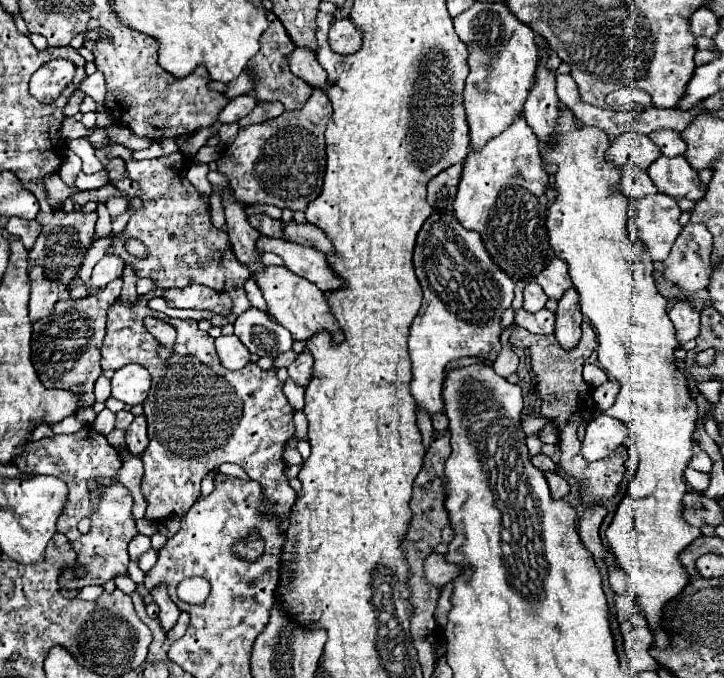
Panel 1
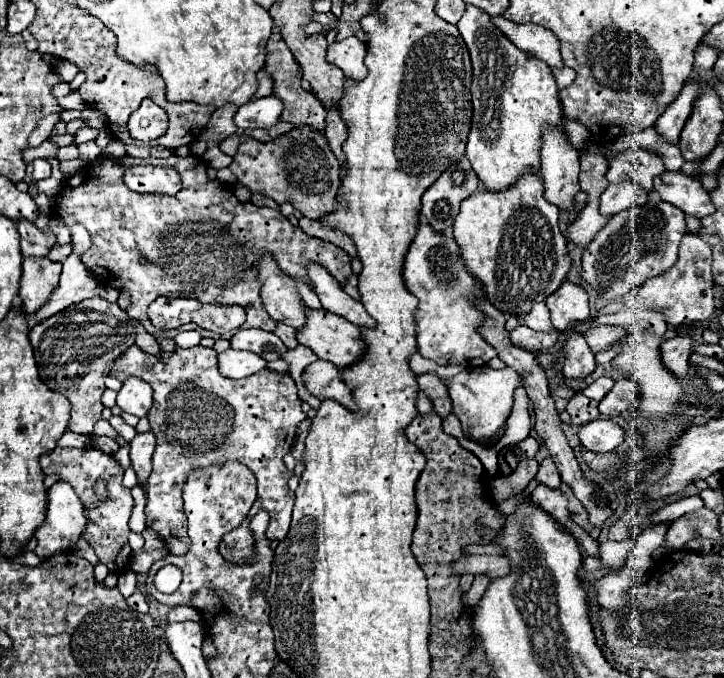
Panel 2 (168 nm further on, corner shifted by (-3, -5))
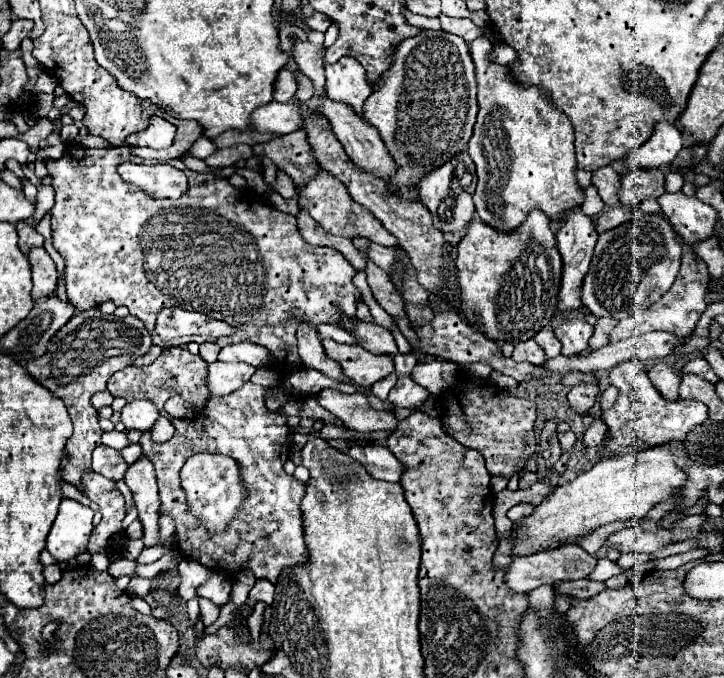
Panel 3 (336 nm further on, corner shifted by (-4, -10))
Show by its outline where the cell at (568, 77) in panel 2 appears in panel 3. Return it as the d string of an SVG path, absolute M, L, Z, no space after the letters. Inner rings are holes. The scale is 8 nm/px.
M494 44L492 52L488 54L488 60L494 64L510 64L514 60L514 50L508 44Z

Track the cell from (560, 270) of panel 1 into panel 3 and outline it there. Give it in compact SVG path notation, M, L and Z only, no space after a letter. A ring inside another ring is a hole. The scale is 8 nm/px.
M568 312L568 314L556 314L554 324L556 326L556 338L562 342L562 354L564 356L578 356L586 350L590 336L594 334L594 326L584 322L584 312Z

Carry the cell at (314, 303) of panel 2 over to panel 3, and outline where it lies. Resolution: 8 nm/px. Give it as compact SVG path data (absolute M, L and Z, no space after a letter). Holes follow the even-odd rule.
M322 323L317 326L317 330L320 339L331 338L339 343L357 344L355 337L339 326Z

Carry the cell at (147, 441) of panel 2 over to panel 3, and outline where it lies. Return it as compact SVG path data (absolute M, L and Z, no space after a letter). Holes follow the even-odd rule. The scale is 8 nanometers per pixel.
M142 456L138 462L134 462L124 478L126 486L134 494L134 504L138 510L138 518L144 526L144 544L156 546L160 542L160 526L158 526L158 510L160 510L160 496L156 486L156 476L152 462L148 462L146 456Z

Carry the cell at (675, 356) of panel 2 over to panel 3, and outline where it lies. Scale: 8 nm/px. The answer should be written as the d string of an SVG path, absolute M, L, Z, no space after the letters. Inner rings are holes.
M658 362L650 372L648 372L648 378L650 382L654 384L654 388L670 402L678 400L678 386L680 386L680 380L682 376L668 364L664 362Z

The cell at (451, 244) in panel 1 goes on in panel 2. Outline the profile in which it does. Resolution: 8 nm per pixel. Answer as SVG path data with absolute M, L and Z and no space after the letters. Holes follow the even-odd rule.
M423 223L409 247L409 253L405 255L403 263L403 277L407 289L419 299L417 307L417 347L419 353L437 365L464 365L467 369L483 367L487 361L497 357L497 351L493 345L489 345L481 333L479 327L485 321L485 313L475 303L479 297L485 297L485 287L469 273L461 259L461 247L453 237L447 237L445 233L439 233L433 229L433 225Z

